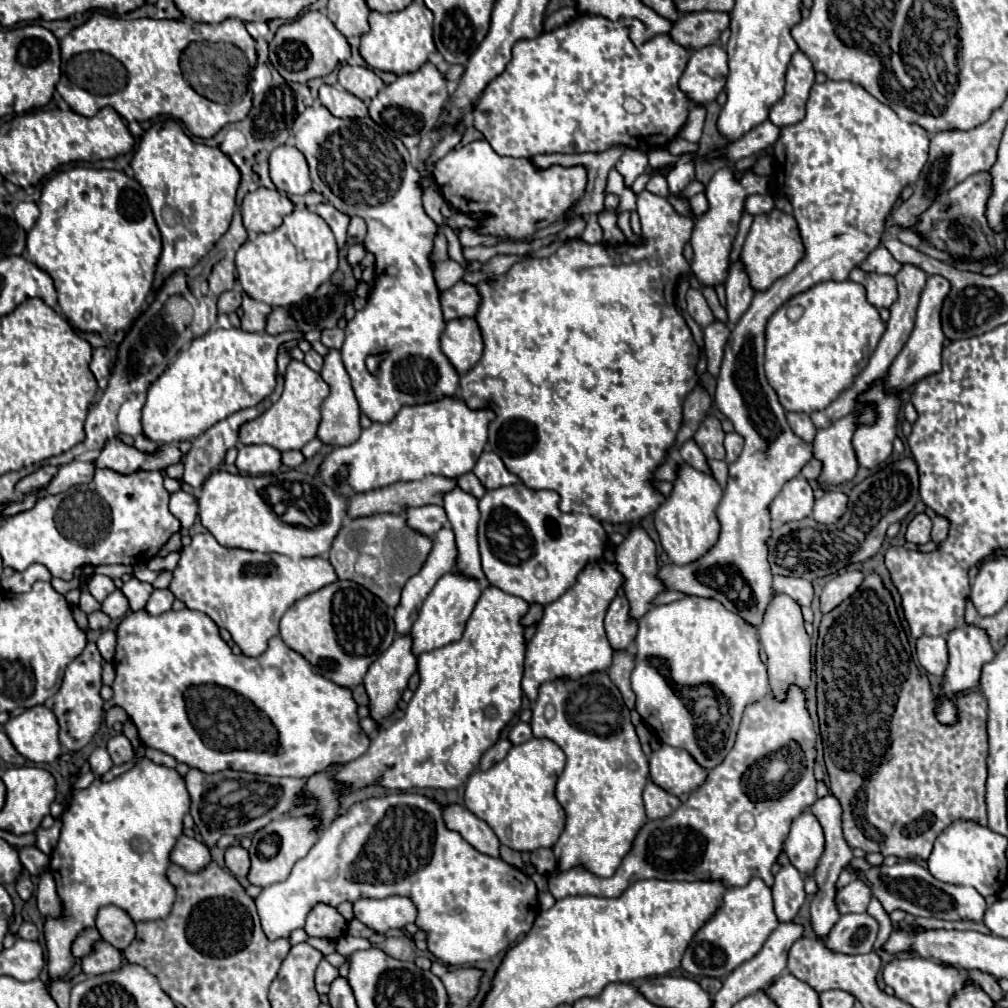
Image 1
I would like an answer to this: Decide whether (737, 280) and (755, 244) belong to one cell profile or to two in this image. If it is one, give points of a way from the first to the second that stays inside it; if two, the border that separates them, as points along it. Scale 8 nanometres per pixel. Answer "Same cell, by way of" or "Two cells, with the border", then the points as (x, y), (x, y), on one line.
Two cells, with the border (739, 261), (742, 264), (744, 273), (748, 275), (748, 279), (750, 280), (750, 287), (752, 287), (752, 289), (754, 289), (755, 292)

